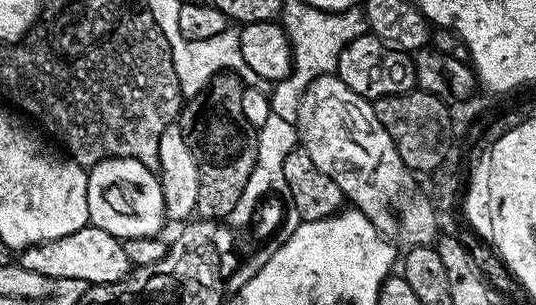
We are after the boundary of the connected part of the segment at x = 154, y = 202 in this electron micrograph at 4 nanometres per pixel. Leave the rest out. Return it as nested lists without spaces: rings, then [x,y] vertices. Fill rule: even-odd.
[[[102,159],[87,171],[89,223],[105,229],[114,239],[158,236],[167,219],[163,186],[152,168],[132,159]]]

